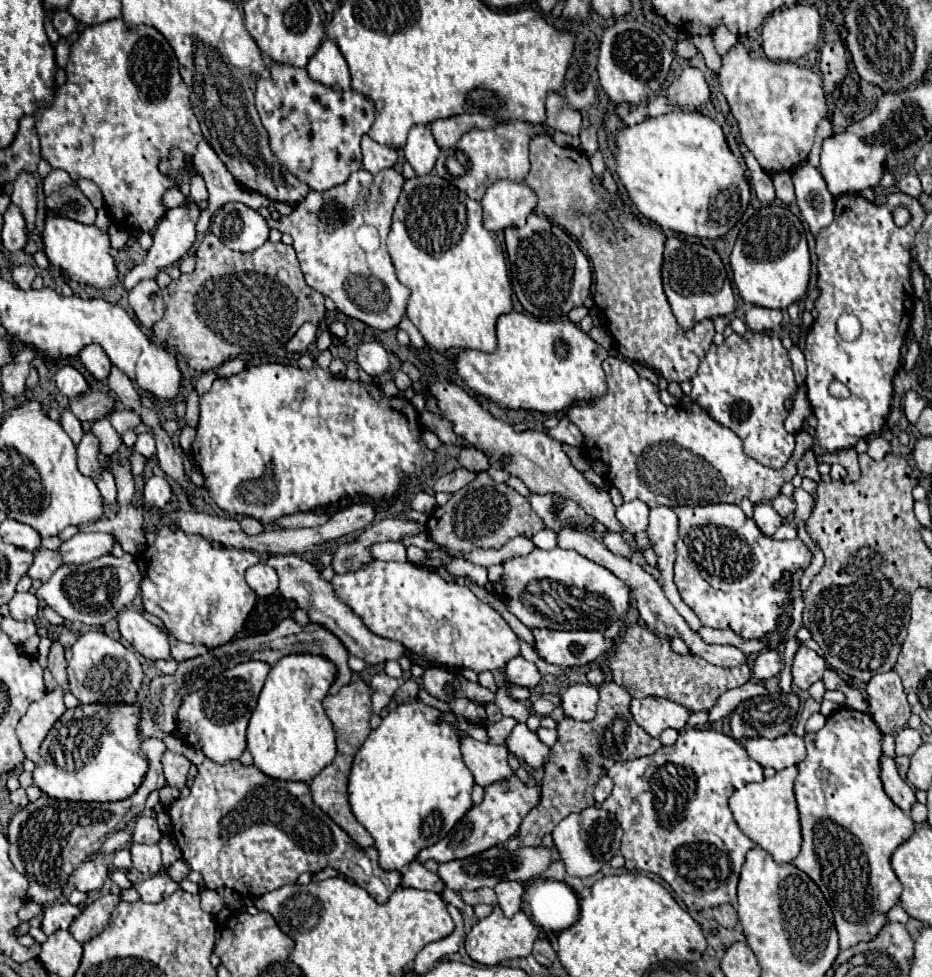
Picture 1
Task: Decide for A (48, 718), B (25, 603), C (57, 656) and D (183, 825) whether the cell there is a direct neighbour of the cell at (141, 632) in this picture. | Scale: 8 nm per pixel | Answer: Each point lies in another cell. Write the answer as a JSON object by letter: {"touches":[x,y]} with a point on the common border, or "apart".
{"A":"apart","B":"apart","C":"apart","D":"apart"}

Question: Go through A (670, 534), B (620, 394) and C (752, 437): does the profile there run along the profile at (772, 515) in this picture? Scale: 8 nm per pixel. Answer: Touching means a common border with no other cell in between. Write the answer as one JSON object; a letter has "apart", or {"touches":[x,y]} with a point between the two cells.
{"A":"apart","B":{"touches":[762,501]},"C":"apart"}

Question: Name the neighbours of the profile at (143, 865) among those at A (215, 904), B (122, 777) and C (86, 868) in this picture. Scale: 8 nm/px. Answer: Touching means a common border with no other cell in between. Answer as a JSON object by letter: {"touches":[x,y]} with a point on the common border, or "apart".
{"A":"apart","B":"apart","C":"apart"}

